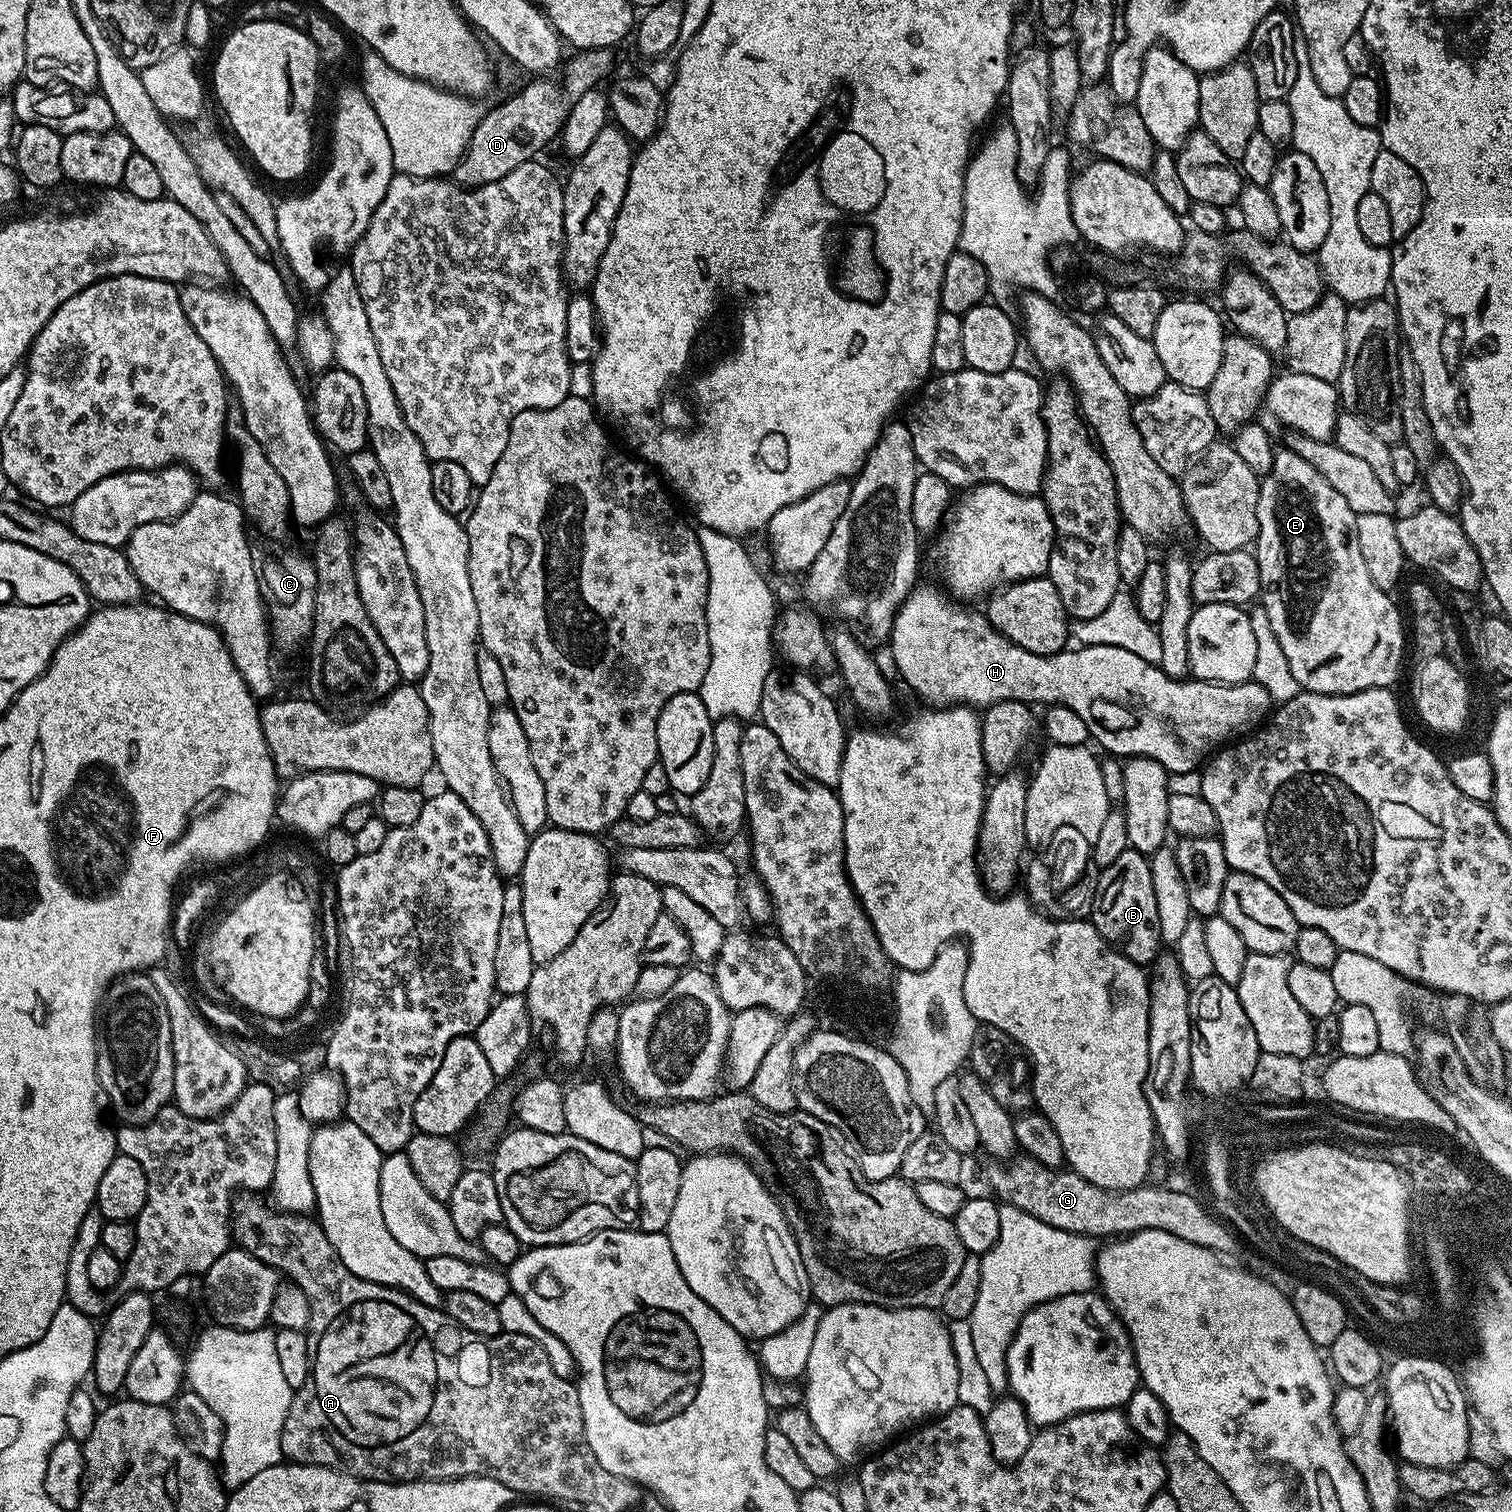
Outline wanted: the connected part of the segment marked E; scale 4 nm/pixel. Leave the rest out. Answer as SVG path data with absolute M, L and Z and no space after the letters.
M1287 450L1277 451L1271 469L1264 477L1261 477L1258 496L1258 522L1259 534L1254 541L1254 555L1259 566L1259 580L1261 587L1260 604L1266 608L1270 623L1276 634L1283 653L1290 664L1290 671L1294 674L1301 689L1314 694L1330 694L1341 696L1342 694L1354 694L1371 688L1393 687L1392 683L1400 676L1400 659L1404 656L1404 634L1406 638L1406 624L1400 621L1400 612L1396 604L1391 600L1385 589L1374 586L1374 578L1370 578L1370 570L1366 570L1366 561L1362 559L1362 550L1358 550L1358 530L1356 529L1357 514L1346 506L1346 498L1306 462L1306 458L1298 458L1298 454Z

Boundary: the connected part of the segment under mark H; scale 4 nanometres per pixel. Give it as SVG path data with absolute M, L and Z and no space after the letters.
M922 584L913 587L911 594L905 598L900 609L896 611L892 635L890 637L890 654L896 663L896 676L899 679L904 679L908 683L909 690L914 695L921 696L925 700L923 702L925 705L971 706L973 709L983 710L989 708L992 704L1006 702L1007 700L1017 700L1029 706L1037 706L1036 704L1040 704L1039 706L1060 704L1063 708L1074 710L1074 714L1078 714L1078 718L1082 718L1082 722L1086 722L1089 737L1093 741L1097 740L1105 748L1105 753L1111 754L1116 758L1145 756L1151 760L1156 760L1170 774L1192 771L1195 773L1221 746L1227 745L1229 742L1239 741L1241 738L1255 732L1257 728L1261 727L1269 719L1270 713L1273 711L1274 701L1270 694L1254 679L1247 680L1241 684L1214 684L1210 680L1197 680L1195 678L1175 680L1167 676L1158 664L1146 662L1146 658L1138 658L1136 654L1130 654L1130 650L1122 650L1122 646L1090 646L1089 644L1085 644L1083 646L1073 647L1071 650L1059 652L1053 656L1030 654L1030 650L1022 650L1022 646L1010 642L1010 638L1002 635L990 623L987 615L983 611L967 612L964 609L967 607L949 596L947 591L941 590L939 587L936 589L932 584Z

